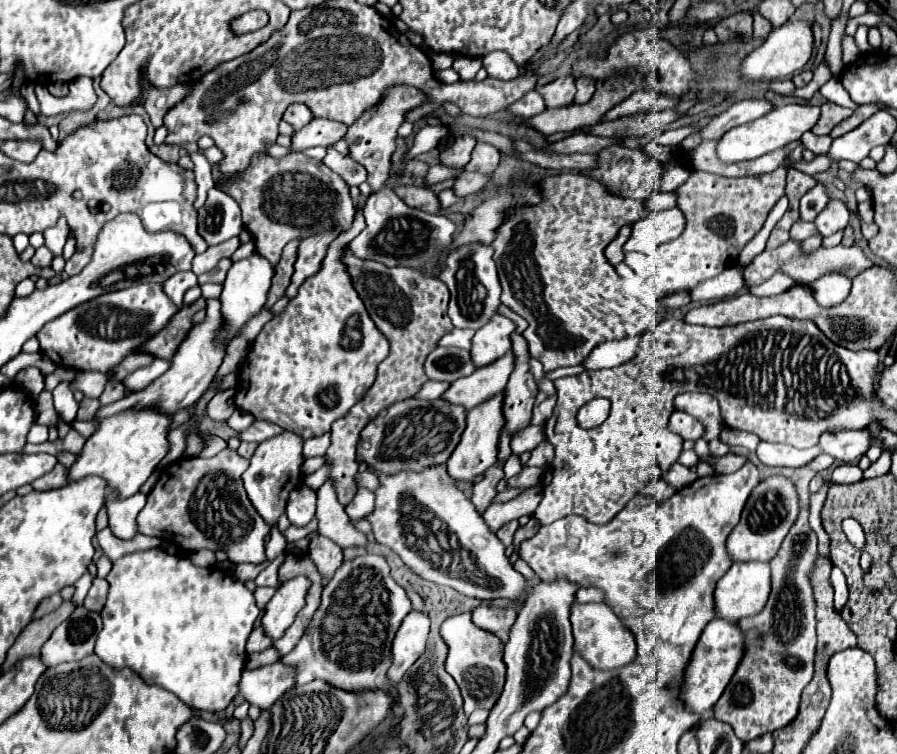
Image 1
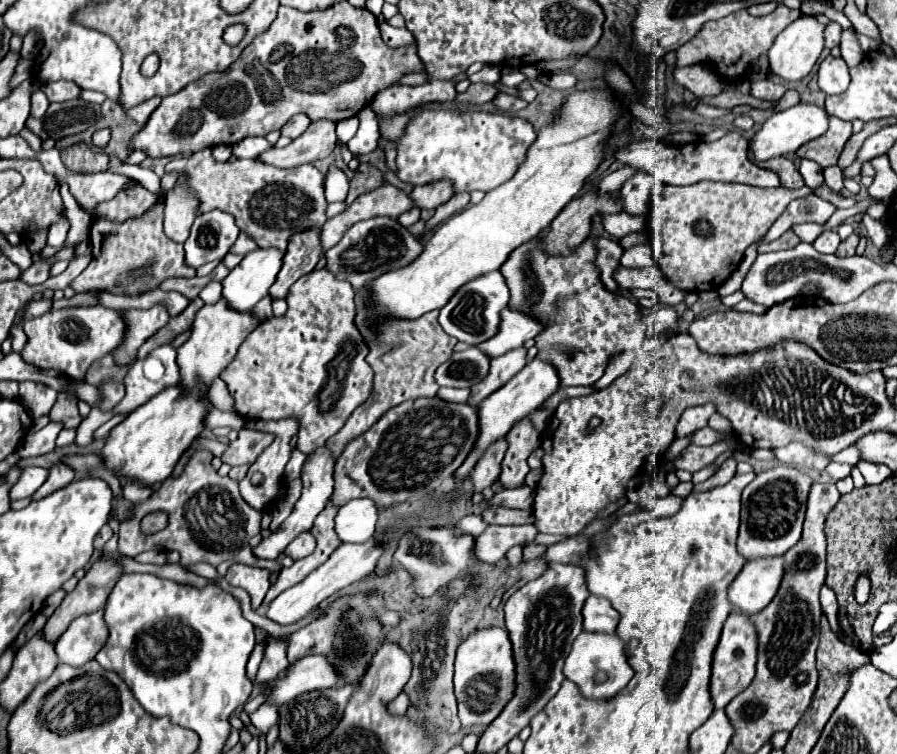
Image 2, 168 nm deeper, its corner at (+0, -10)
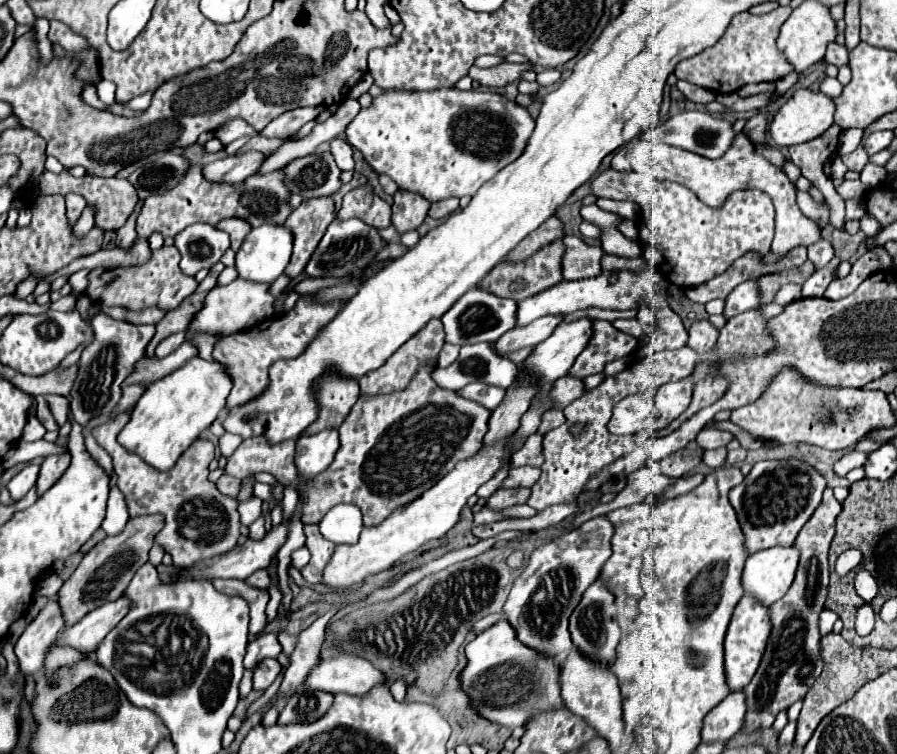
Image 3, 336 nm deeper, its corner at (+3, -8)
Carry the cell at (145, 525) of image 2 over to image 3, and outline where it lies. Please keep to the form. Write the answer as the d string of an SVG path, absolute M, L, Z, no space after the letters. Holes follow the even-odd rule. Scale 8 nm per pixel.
M142 515L128 519L122 533L114 537L106 537L96 543L80 561L78 569L70 575L68 581L58 591L58 603L62 607L66 625L78 623L86 613L94 611L96 607L116 601L126 591L126 585L132 581L134 573L148 561L148 551L154 545L156 533L164 527L162 515Z

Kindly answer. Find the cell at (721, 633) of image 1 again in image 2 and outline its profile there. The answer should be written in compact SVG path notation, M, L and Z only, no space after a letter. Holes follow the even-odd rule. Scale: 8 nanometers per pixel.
M731 613L727 617L727 621L723 623L723 631L721 631L721 639L715 647L713 653L713 665L711 665L711 699L715 709L723 709L727 707L727 703L739 695L741 691L745 691L749 687L749 683L755 677L755 661L757 661L757 633L755 627L751 625L749 617L743 613Z

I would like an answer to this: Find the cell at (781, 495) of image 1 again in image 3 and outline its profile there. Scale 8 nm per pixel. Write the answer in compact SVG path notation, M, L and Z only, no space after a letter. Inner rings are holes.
M800 459L758 461L744 481L730 491L730 503L746 535L748 553L770 549L774 545L794 545L796 535L820 505L824 489L826 479Z

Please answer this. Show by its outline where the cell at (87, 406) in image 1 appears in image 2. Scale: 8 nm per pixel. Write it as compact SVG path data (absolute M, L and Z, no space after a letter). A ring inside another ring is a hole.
M59 395L49 415L51 415L51 421L63 421L65 427L79 427L79 423L83 421L83 417L77 411L77 401L67 399L65 395Z

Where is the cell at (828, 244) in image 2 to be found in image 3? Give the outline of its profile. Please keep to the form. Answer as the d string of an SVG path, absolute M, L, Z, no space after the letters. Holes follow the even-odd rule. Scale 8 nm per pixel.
M820 239L818 243L808 247L808 259L814 263L816 269L822 269L824 265L828 265L832 257L834 257L834 249L826 239Z

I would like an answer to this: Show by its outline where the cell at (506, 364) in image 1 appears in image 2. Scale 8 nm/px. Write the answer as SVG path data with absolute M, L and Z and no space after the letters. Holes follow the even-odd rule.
M519 347L519 349L513 349L505 355L501 355L501 357L491 359L489 375L485 379L481 379L481 383L471 387L471 395L469 395L467 403L477 407L485 397L489 397L493 391L503 387L509 379L513 379L513 375L517 375L527 363L525 355L527 355L527 351L523 347Z

